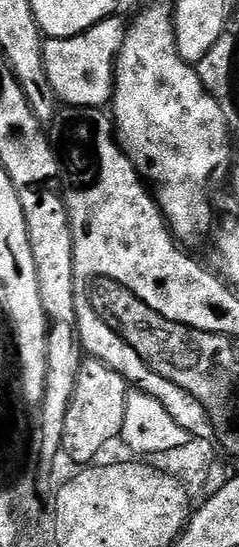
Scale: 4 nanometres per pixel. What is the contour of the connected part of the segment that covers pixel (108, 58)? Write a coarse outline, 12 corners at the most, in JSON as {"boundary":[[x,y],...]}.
{"boundary":[[125,20],[48,39],[44,69],[69,107],[111,100]]}

